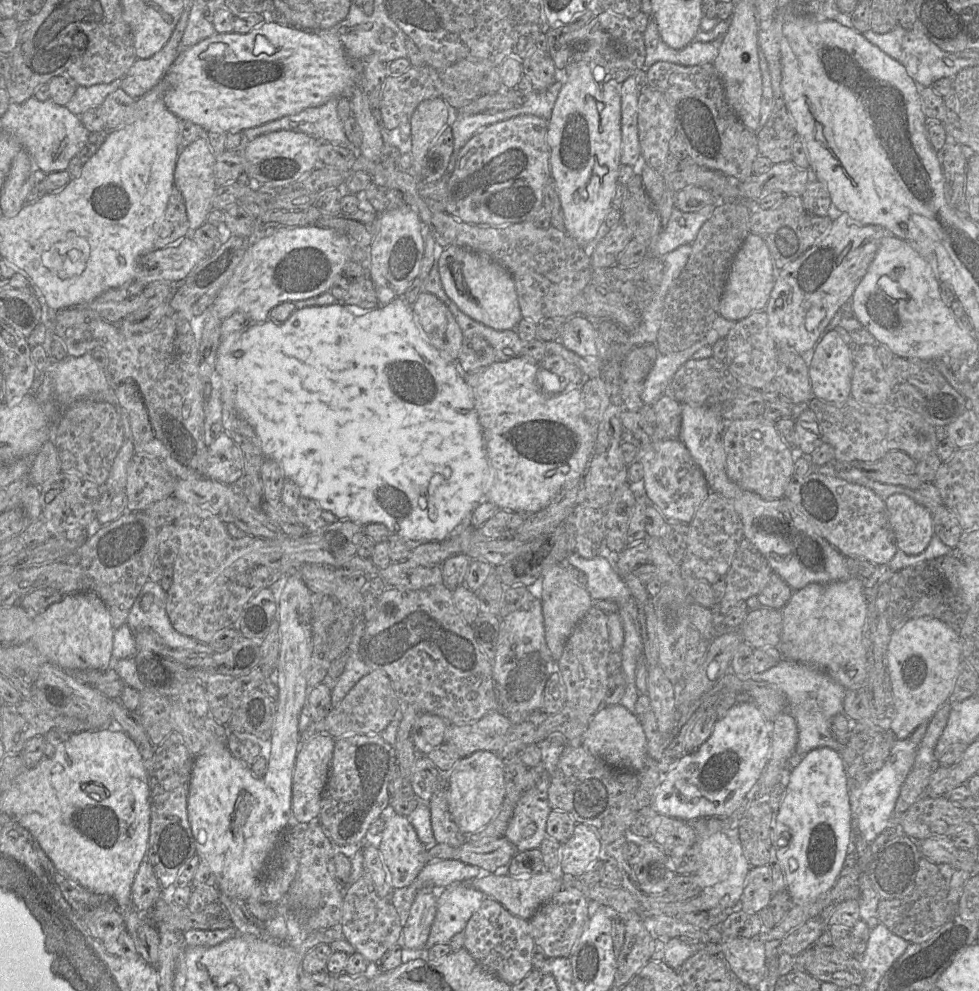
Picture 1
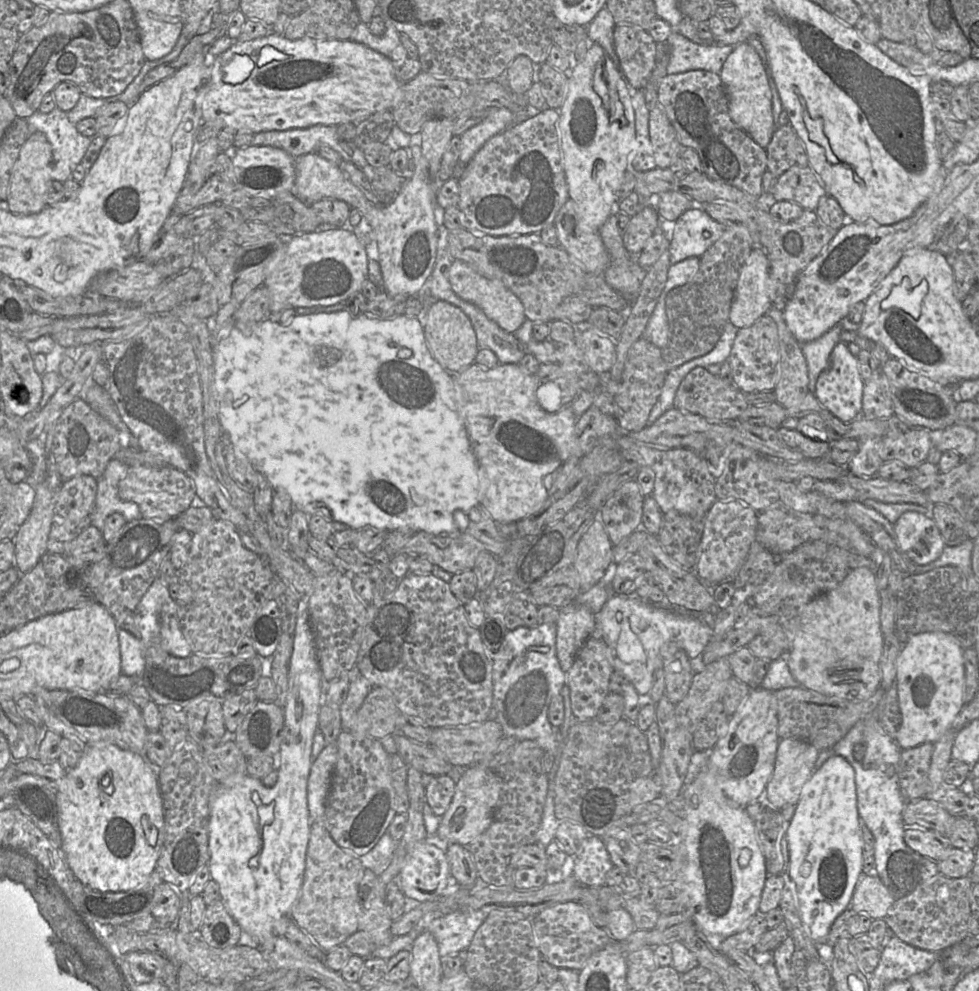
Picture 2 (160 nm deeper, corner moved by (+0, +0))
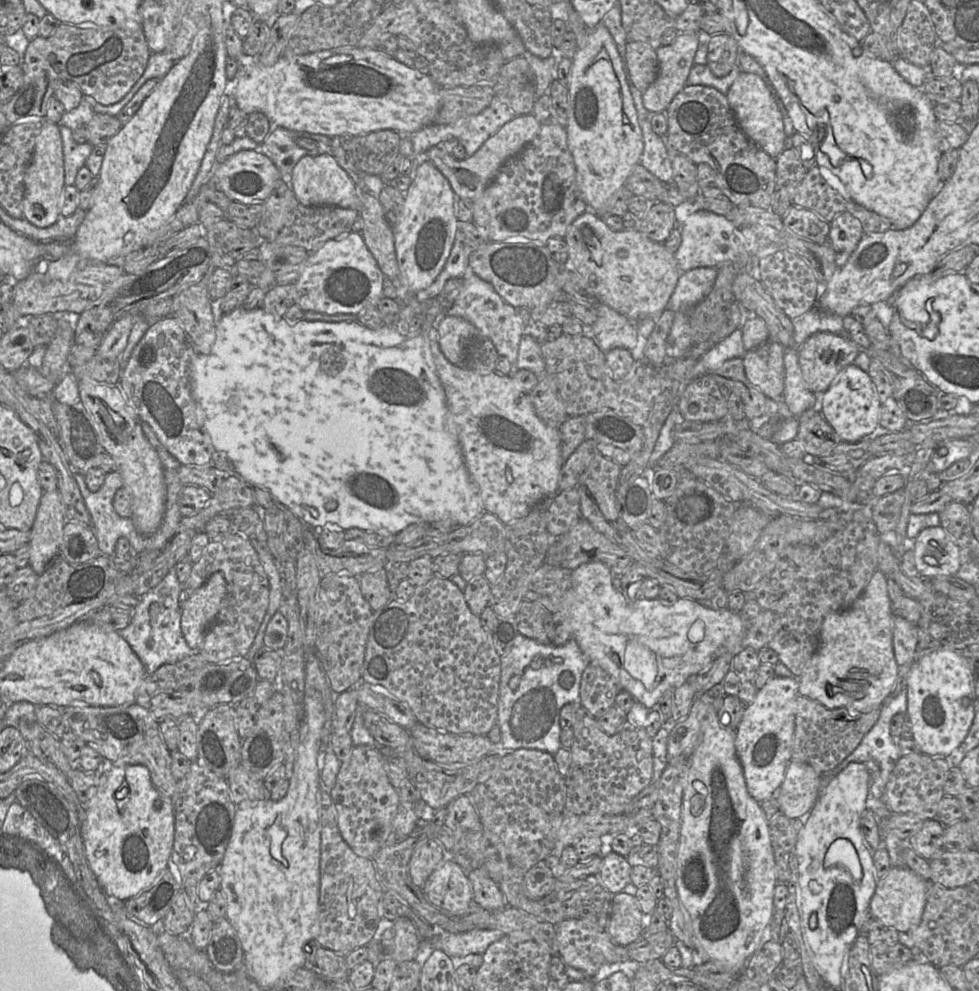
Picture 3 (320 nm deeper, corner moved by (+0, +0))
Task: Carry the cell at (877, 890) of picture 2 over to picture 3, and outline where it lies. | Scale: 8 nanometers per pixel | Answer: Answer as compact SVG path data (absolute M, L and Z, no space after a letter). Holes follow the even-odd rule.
M906 866L891 867L878 879L874 894L869 903L869 914L886 927L899 932L908 932L916 928L921 921L927 900L929 881L922 879Z

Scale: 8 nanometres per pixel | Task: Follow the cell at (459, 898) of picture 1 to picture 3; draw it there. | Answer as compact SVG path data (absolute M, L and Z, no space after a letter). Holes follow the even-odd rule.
M473 929L462 933L439 931L432 939L422 939L415 960L422 966L435 949L441 949L451 957L483 954L493 942L505 933L495 929Z

